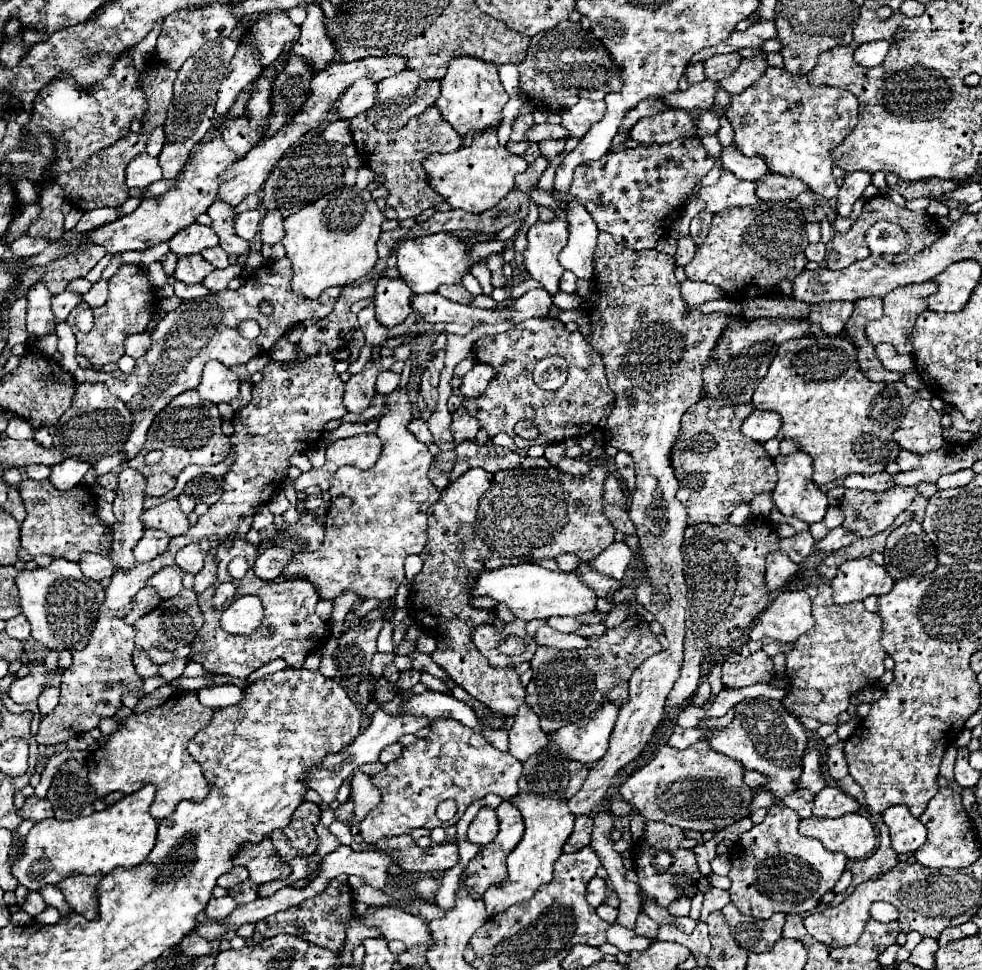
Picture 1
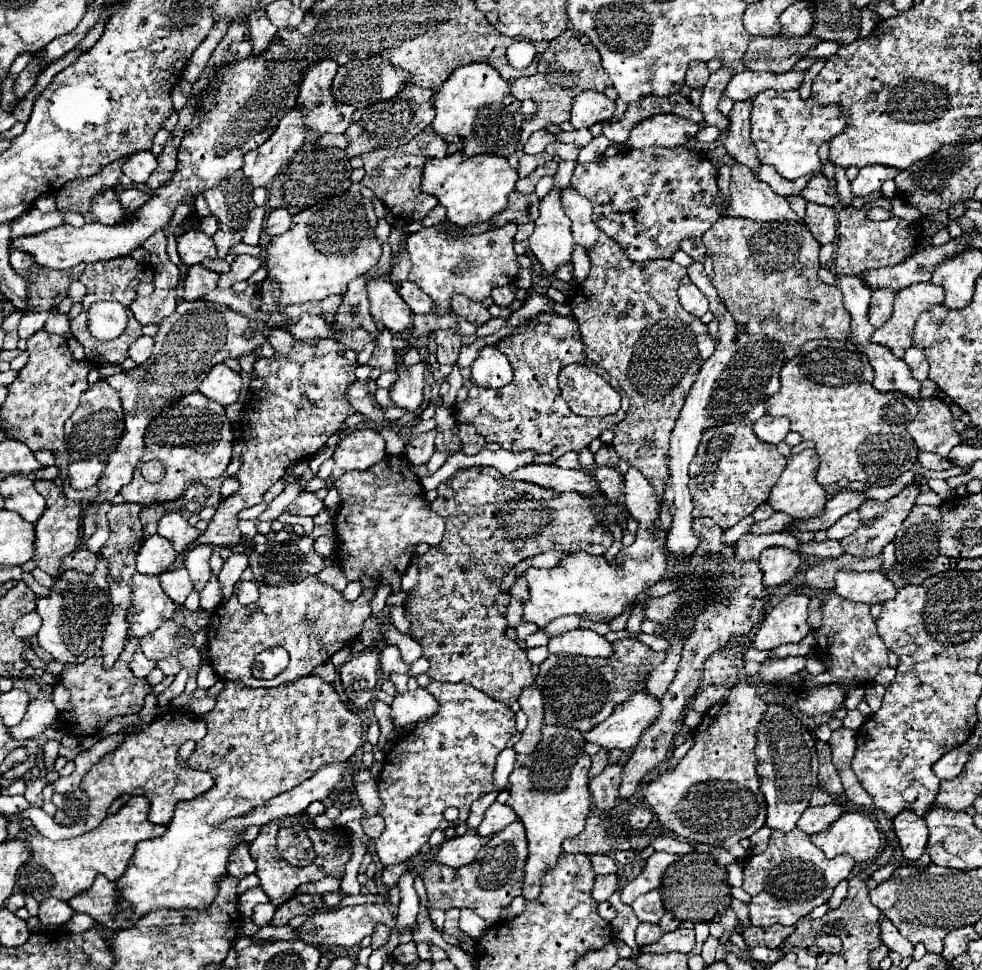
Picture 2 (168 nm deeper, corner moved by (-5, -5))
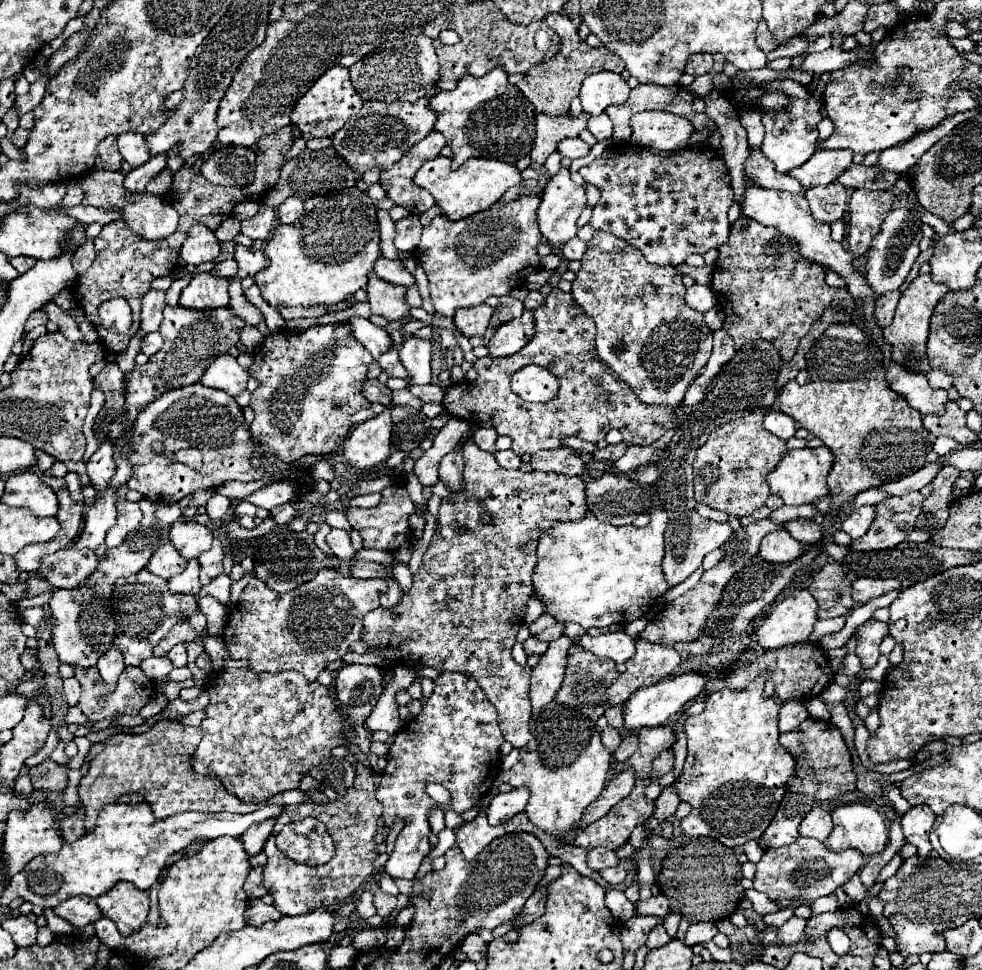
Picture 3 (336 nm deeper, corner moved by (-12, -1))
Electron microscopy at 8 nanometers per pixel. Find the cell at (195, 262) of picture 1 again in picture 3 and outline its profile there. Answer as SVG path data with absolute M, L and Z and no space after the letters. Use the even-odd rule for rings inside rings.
M198 273L180 295L180 305L190 309L228 307L228 279L214 277L212 273Z

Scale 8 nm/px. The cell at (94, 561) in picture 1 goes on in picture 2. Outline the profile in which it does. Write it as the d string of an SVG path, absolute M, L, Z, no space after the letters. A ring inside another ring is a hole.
M75 549L67 557L63 557L59 575L65 573L67 569L77 569L77 571L83 571L83 573L93 573L95 565L97 565L97 555L95 553L91 553L89 549Z

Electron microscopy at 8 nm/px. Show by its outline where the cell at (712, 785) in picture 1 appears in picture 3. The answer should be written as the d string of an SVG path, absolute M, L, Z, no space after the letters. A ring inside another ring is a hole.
M764 671L764 673L760 673L754 681L750 681L746 689L738 689L738 691L734 691L734 689L730 689L730 687L724 687L724 689L708 695L708 699L706 699L706 709L704 709L700 715L688 717L688 721L686 721L686 725L684 725L684 731L686 731L686 735L688 735L688 757L686 757L682 775L672 783L672 787L676 789L680 801L690 803L692 809L694 809L694 811L690 811L690 815L688 815L686 819L680 821L680 827L682 827L684 835L690 835L690 837L692 837L692 835L694 835L694 837L712 837L712 839L718 839L722 845L736 849L736 847L742 847L742 845L744 845L746 841L750 841L750 839L758 839L760 833L764 833L764 829L770 825L772 817L776 815L776 809L778 809L778 805L780 805L780 801L782 801L782 795L784 795L786 781L788 781L788 777L792 775L792 771L794 771L794 767L796 767L796 761L794 761L794 757L792 757L792 755L780 745L780 741L778 741L778 735L780 735L780 733L778 733L778 709L780 709L780 705L778 705L778 701L776 701L774 697L766 697L766 695L764 695L764 683L766 683L768 677L770 677L770 673Z

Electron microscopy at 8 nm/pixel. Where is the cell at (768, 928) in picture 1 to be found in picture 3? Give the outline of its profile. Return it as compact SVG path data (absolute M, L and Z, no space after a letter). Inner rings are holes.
M794 915L780 927L762 929L758 933L758 941L762 945L792 945L804 939L804 929L806 929L806 919Z

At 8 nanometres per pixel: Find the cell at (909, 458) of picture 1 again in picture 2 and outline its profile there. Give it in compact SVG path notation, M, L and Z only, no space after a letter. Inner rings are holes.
M921 453L919 455L919 463L923 469L931 469L931 471L943 471L943 469L951 469L953 463L945 457L939 457L937 453Z

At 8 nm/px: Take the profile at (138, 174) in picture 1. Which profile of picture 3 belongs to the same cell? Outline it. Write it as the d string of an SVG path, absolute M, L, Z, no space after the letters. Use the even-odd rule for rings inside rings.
M124 133L122 137L118 137L118 147L122 159L130 167L140 167L150 159L150 149L146 145L146 139L138 133Z

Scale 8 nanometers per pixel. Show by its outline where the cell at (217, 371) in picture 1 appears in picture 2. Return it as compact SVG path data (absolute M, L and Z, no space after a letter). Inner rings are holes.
M219 363L203 379L203 383L199 385L199 391L205 397L209 397L209 399L221 403L223 407L227 407L227 405L231 405L231 403L237 401L239 391L241 391L241 385L243 383L241 383L239 373L231 371L227 365Z

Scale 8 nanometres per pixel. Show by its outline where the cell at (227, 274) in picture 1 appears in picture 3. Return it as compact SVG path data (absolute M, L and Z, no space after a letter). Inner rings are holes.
M236 247L236 253L234 253L234 259L238 261L238 273L234 279L244 279L244 277L254 277L258 271L262 271L264 267L268 267L268 257L250 247Z

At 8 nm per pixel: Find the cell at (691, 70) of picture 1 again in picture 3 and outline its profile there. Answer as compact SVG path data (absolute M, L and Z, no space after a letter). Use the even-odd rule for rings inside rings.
M710 53L690 55L688 65L686 65L686 73L690 73L692 77L698 77L698 75L710 73L710 69L712 69L712 55Z

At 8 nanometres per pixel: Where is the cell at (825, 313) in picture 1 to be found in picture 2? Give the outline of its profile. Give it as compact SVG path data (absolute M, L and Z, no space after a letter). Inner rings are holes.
M723 215L705 235L703 235L703 245L707 247L707 255L713 259L713 285L717 287L717 291L721 293L721 299L725 301L729 313L733 315L733 319L737 321L737 327L741 333L749 333L749 335L767 335L769 339L775 339L783 345L783 353L787 359L793 359L801 345L811 341L811 339L847 339L849 337L849 323L851 323L851 317L847 313L847 309L843 305L843 295L835 286L827 285L819 281L817 277L817 271L821 269L821 263L819 263L819 249L821 245L813 239L813 235L809 233L809 229L805 225L785 225L783 223L755 223L755 221L749 221L749 219L737 219L737 217L727 217Z

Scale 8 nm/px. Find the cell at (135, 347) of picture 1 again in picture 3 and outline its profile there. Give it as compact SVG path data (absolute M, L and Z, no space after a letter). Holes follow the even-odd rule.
M158 331L156 333L148 333L144 337L144 341L142 341L142 353L148 355L148 357L152 357L160 347L162 347L162 335Z

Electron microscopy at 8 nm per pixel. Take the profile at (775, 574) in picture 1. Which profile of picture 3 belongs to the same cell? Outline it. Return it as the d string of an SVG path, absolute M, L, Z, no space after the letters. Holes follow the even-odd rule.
M780 529L780 531L772 531L770 535L766 535L762 539L762 545L760 545L760 553L758 555L766 563L784 565L784 563L796 561L802 553L804 553L802 543L798 543L796 539L792 539L786 529Z

